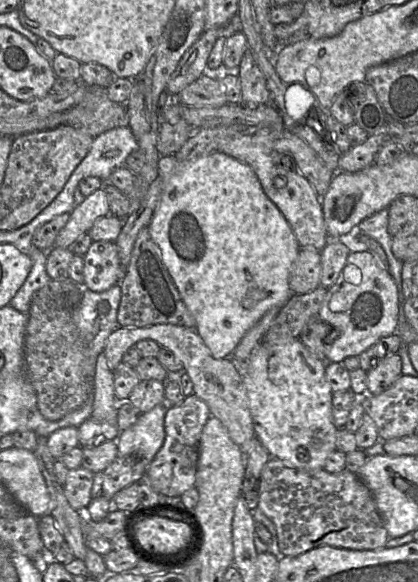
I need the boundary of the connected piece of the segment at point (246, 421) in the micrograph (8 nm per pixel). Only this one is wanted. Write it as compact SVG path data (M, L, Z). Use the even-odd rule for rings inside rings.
M155 324L148 327L119 325L108 337L104 349L109 369L113 372L122 362L125 352L145 339L154 340L161 347L168 348L182 362L183 372L188 374L193 383L193 393L207 404L211 415L221 421L234 443L242 447L256 436L240 367L232 358L215 359L195 329L174 324Z

